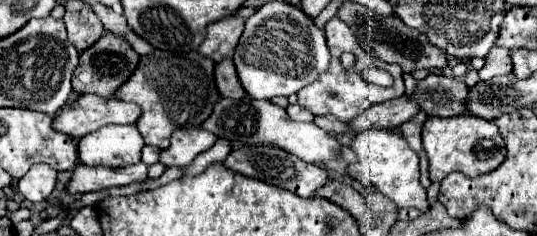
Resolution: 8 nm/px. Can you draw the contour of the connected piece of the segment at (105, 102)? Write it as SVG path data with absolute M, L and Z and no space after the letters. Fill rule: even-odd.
M80 95L78 101L58 111L54 129L80 139L110 123L136 123L140 115L142 109L136 103L106 99L98 95Z

